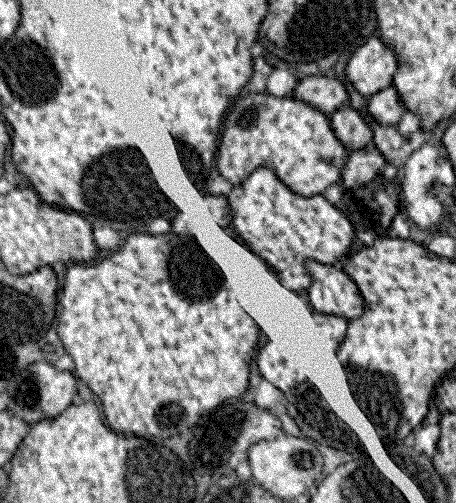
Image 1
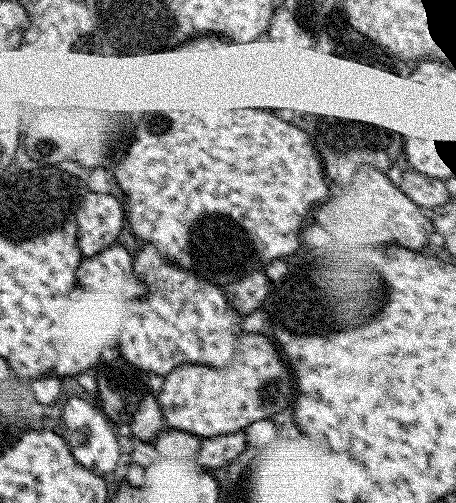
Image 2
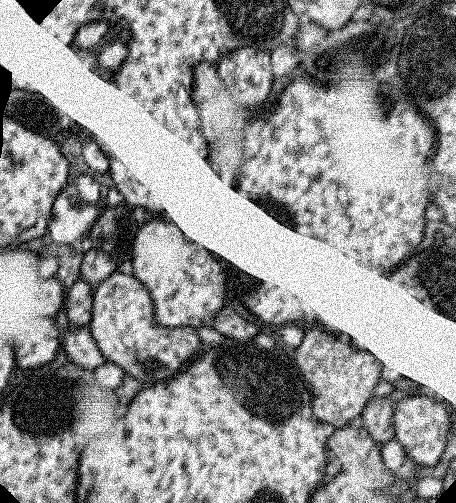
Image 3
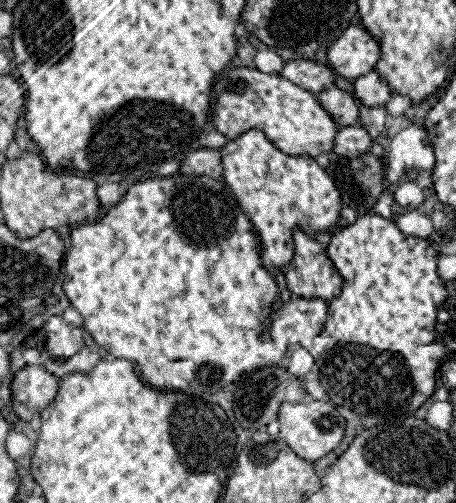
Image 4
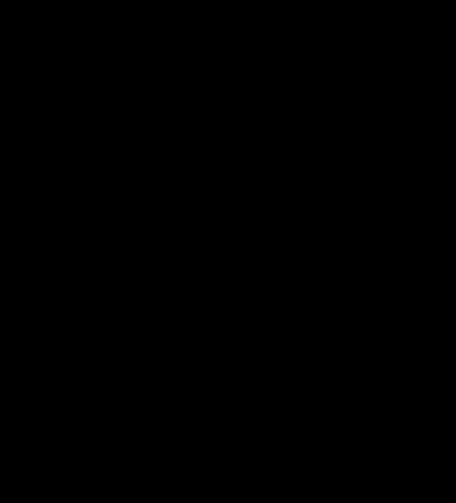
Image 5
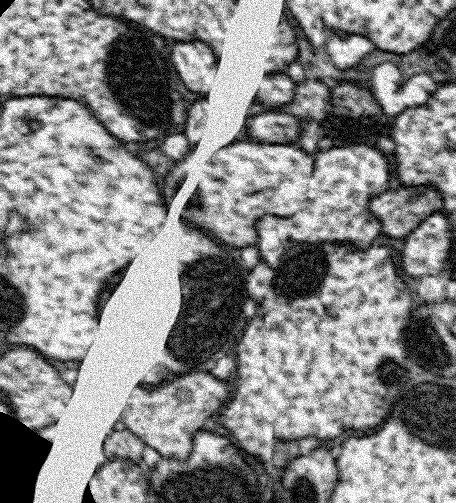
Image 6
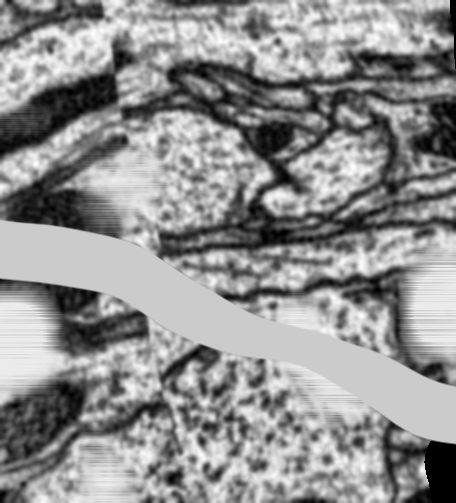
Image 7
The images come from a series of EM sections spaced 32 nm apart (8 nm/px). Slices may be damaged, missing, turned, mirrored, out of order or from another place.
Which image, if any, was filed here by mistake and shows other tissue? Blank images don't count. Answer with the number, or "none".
7

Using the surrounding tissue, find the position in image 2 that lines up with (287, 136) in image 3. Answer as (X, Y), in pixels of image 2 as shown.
(148, 190)

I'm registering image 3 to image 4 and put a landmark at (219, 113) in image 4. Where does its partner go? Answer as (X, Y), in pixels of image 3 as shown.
(185, 351)

